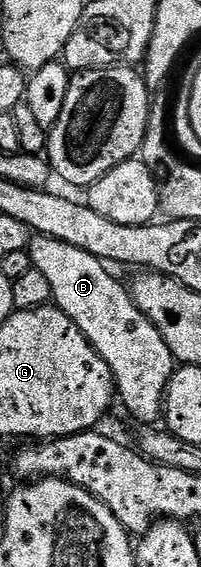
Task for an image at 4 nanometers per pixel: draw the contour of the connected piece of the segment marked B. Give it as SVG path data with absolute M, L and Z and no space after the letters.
M34 233L28 241L28 252L30 254L30 263L33 269L40 271L44 279L48 279L50 296L53 304L76 327L80 327L82 334L88 339L91 347L108 363L110 374L114 376L114 387L117 400L122 401L122 405L135 417L142 421L143 426L150 427L155 424L154 421L163 416L164 402L166 399L166 385L172 379L176 362L164 335L153 323L143 315L140 307L136 307L133 297L130 296L129 288L125 284L121 285L112 274L109 273L107 262L102 261L96 255L88 255L88 251L80 251L80 247L72 247L60 239L52 239L43 233Z

